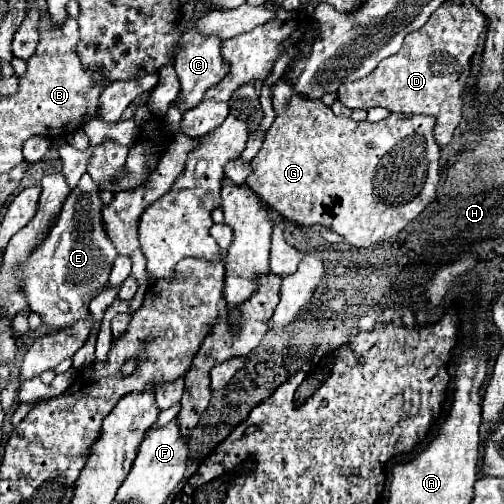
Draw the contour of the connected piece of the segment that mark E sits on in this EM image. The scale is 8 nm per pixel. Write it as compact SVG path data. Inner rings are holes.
M84 174L66 198L58 222L50 230L46 242L32 254L28 266L20 266L20 290L24 290L30 310L40 314L46 328L60 330L88 318L92 292L98 290L110 276L118 254L102 228L102 206L96 182Z

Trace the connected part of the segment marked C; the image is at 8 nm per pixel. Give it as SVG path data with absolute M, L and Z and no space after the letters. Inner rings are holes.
M196 20L188 26L186 34L182 36L182 48L176 56L176 62L174 62L174 68L176 68L176 74L178 74L178 80L180 80L180 94L184 98L184 102L180 102L180 110L188 110L192 106L196 106L204 92L218 84L226 74L228 74L228 62L224 62L222 58L222 52L220 52L220 44L222 44L222 38L216 38L216 36L204 36L200 34L200 30L196 30Z

